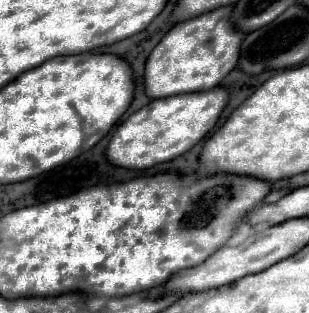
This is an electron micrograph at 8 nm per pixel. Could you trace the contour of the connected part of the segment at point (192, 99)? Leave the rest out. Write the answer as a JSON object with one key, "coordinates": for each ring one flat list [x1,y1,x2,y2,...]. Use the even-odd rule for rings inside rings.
{"coordinates":[[216,86,212,92,192,92,170,96,168,100,152,100,118,126,108,144,106,156,112,164,124,168,150,168,154,164,174,160,214,130,228,102,230,94,226,86]]}

